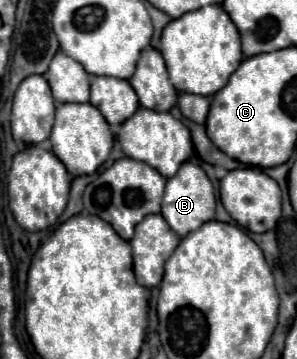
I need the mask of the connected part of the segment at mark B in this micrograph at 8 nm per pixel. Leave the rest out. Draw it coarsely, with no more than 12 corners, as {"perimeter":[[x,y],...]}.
{"perimeter":[[188,161],[166,181],[162,217],[176,235],[212,221],[214,187]]}

